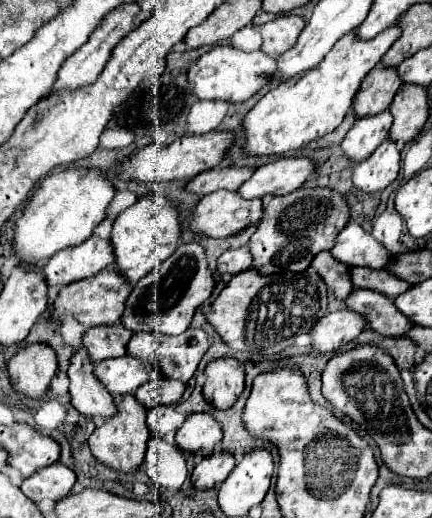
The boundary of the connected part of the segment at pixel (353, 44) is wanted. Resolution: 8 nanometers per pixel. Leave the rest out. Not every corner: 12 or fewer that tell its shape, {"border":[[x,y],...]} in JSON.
{"border":[[350,31],[318,67],[270,89],[244,119],[248,155],[334,131],[400,37]]}

